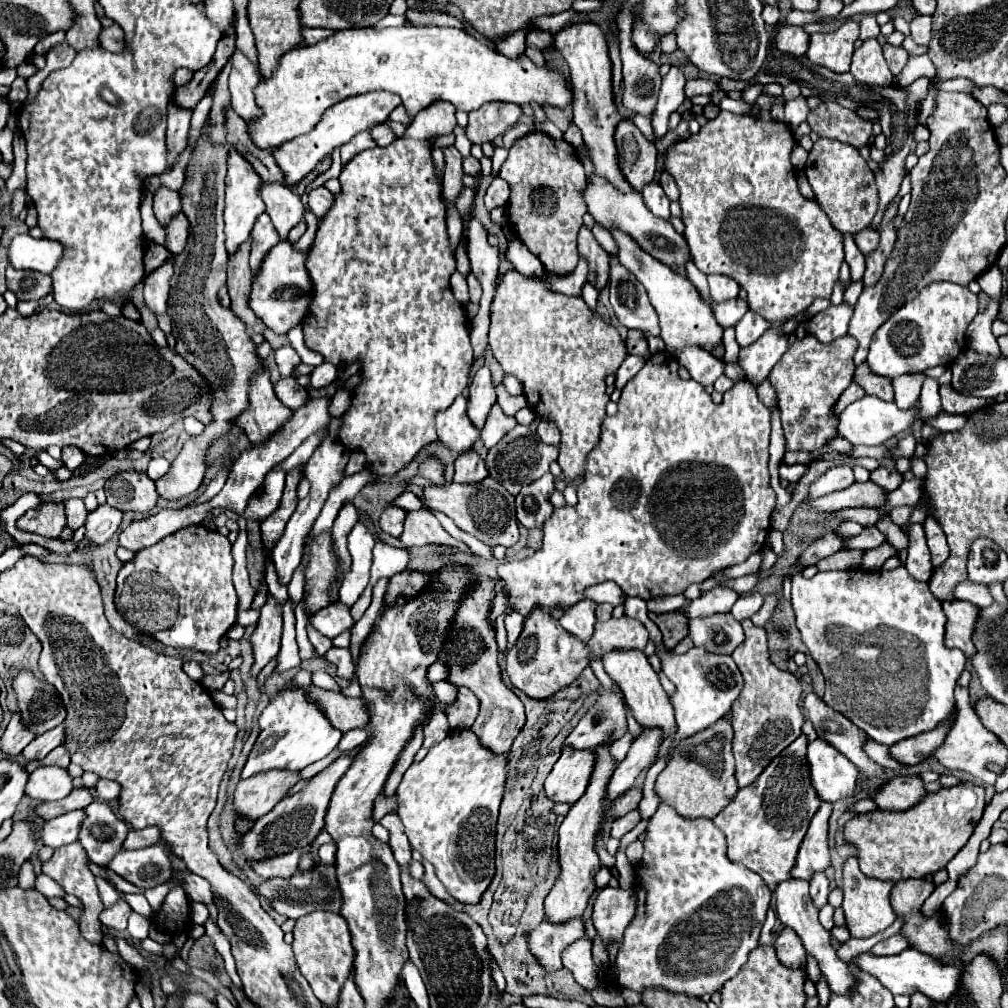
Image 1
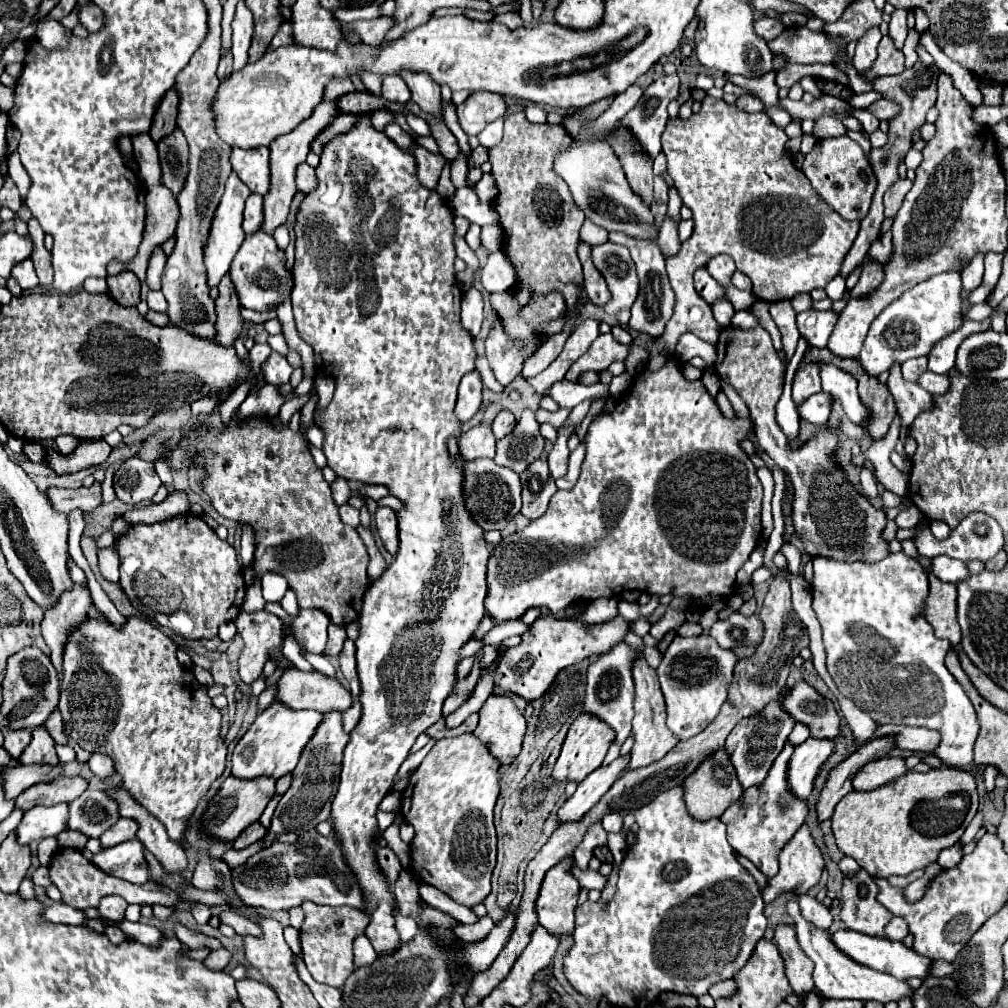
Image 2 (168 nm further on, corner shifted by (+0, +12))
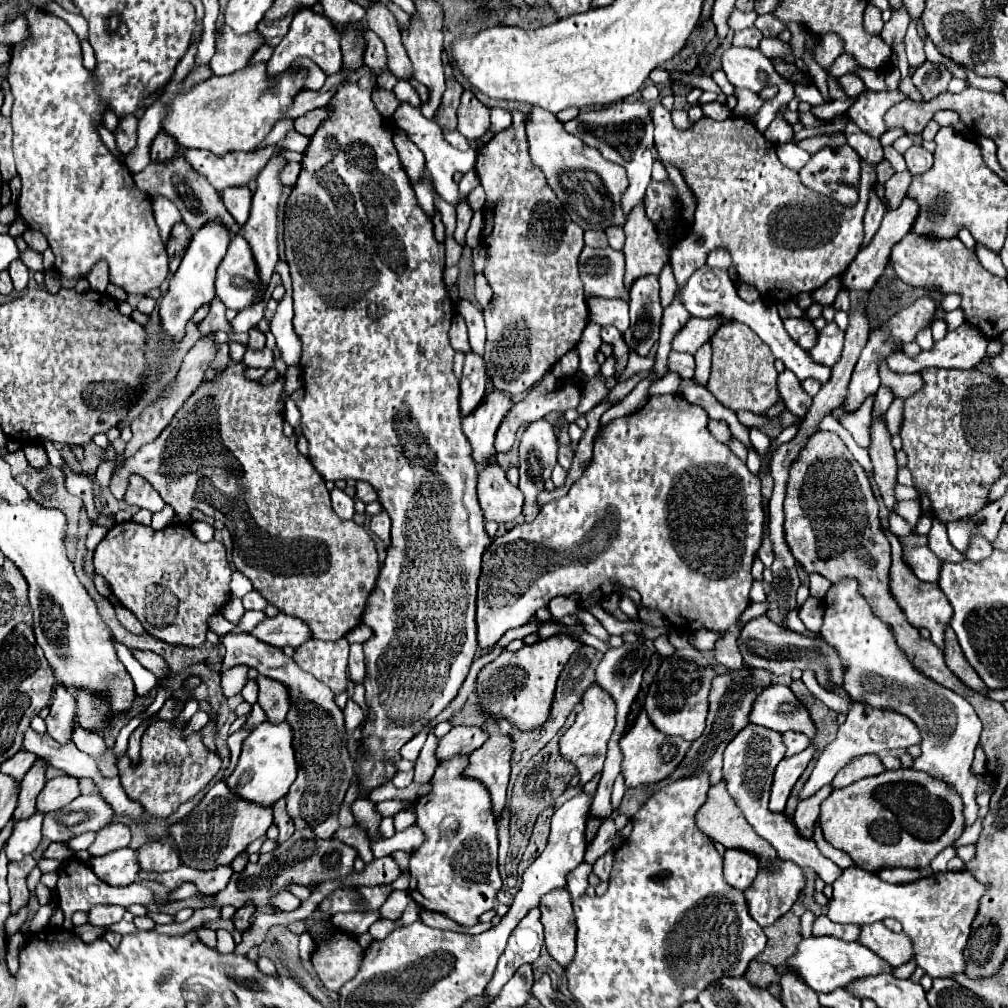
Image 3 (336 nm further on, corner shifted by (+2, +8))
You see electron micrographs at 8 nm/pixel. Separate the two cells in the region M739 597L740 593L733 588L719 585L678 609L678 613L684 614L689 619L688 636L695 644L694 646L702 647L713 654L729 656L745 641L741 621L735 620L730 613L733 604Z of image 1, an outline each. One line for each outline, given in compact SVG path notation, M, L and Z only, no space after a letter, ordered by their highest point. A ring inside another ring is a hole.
M719 585L713 590L706 592L694 599L686 606L681 606L678 613L684 614L688 619L697 617L706 618L712 614L730 613L733 604L740 597L740 593L728 588L728 586Z
M731 613L712 614L712 616L706 618L697 617L695 619L689 619L688 629L688 636L693 644L695 644L694 646L702 647L702 649L713 652L713 654L732 655L733 651L745 641L741 621L735 620L731 616Z

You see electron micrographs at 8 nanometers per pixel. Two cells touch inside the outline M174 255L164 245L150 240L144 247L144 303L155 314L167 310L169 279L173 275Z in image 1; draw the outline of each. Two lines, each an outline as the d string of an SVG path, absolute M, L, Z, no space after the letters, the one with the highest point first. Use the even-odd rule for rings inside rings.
M147 240L144 247L143 258L144 277L149 276L156 268L159 268L161 265L170 262L173 259L174 255L171 254L164 245Z
M173 260L167 262L143 278L143 284L145 284L144 303L155 315L166 313L170 287L169 279L173 275L173 263Z

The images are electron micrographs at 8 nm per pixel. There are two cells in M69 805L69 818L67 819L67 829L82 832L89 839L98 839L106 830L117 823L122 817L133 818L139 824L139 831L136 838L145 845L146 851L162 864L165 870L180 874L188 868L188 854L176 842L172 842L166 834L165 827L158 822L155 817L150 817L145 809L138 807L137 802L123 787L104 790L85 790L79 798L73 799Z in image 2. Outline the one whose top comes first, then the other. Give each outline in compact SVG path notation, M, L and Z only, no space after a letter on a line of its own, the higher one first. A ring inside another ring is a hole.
M123 787L107 789L120 805L122 817L133 818L139 824L136 838L145 845L146 851L162 864L165 870L180 874L188 868L188 854L166 834L165 827L155 817L150 817L145 809L138 807L137 802Z
M85 790L69 805L67 829L82 832L89 839L98 839L117 823L120 805L104 790Z

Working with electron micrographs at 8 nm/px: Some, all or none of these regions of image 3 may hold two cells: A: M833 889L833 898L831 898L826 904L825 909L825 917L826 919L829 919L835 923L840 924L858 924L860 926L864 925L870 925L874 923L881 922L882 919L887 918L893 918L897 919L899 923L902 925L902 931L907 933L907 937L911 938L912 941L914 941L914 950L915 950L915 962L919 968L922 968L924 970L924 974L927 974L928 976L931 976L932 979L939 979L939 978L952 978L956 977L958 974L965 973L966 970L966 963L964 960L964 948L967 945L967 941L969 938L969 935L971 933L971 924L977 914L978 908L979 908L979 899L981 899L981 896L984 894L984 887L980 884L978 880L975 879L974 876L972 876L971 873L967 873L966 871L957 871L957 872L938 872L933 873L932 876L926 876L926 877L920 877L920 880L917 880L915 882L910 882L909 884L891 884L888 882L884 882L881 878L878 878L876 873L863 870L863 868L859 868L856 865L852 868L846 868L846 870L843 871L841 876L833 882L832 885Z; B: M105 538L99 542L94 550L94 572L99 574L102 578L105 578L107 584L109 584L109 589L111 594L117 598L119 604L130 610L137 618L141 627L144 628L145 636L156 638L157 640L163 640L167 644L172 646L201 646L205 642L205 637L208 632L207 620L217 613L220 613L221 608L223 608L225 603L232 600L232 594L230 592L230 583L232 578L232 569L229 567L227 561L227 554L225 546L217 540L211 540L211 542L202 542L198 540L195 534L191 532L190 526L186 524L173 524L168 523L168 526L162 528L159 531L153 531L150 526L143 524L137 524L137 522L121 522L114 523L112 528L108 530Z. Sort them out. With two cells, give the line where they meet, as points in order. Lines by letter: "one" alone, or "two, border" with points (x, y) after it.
A: one
B: one

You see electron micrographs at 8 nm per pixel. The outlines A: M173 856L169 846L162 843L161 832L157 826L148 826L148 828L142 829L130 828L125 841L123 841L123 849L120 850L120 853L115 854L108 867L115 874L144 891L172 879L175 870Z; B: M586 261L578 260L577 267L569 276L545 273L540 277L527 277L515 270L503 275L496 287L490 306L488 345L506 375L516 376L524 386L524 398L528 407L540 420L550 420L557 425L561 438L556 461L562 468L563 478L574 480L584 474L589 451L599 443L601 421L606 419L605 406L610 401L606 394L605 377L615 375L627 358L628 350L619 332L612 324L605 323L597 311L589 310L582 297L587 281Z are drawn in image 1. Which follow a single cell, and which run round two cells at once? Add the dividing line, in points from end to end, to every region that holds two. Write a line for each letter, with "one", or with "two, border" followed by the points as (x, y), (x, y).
A: two, border (161, 843), (157, 842), (147, 847), (123, 849)
B: two, border (539, 278), (552, 291), (581, 297)

